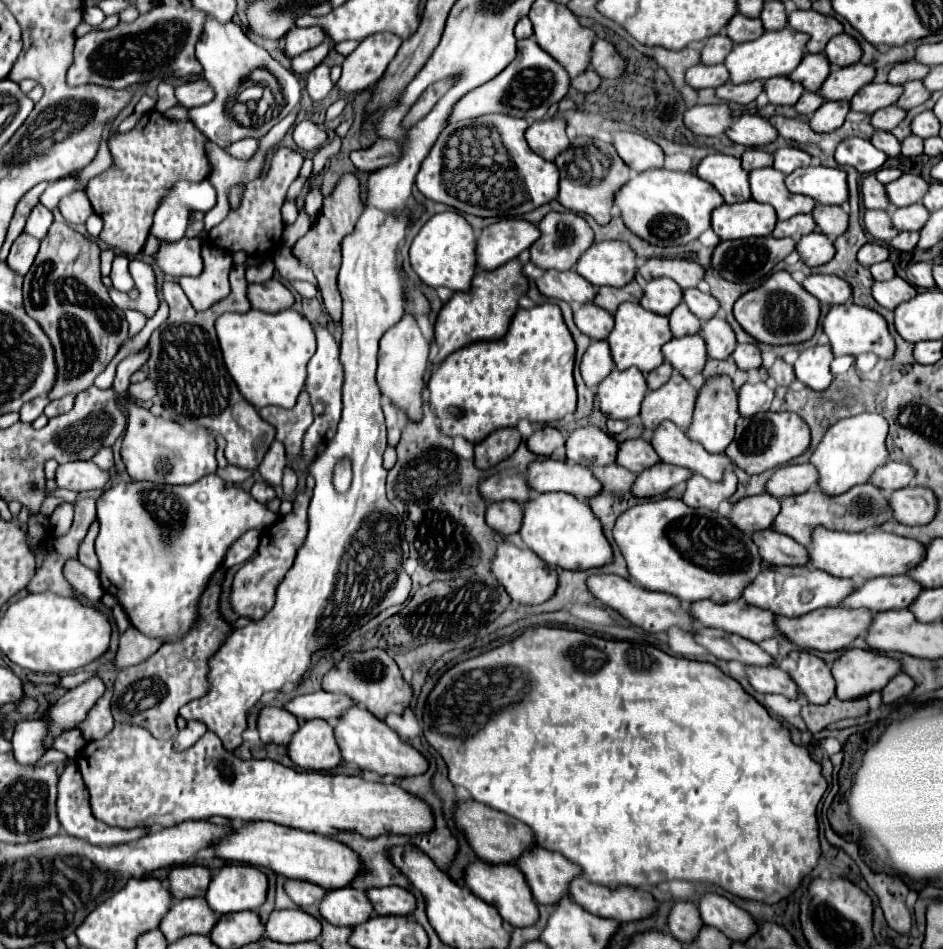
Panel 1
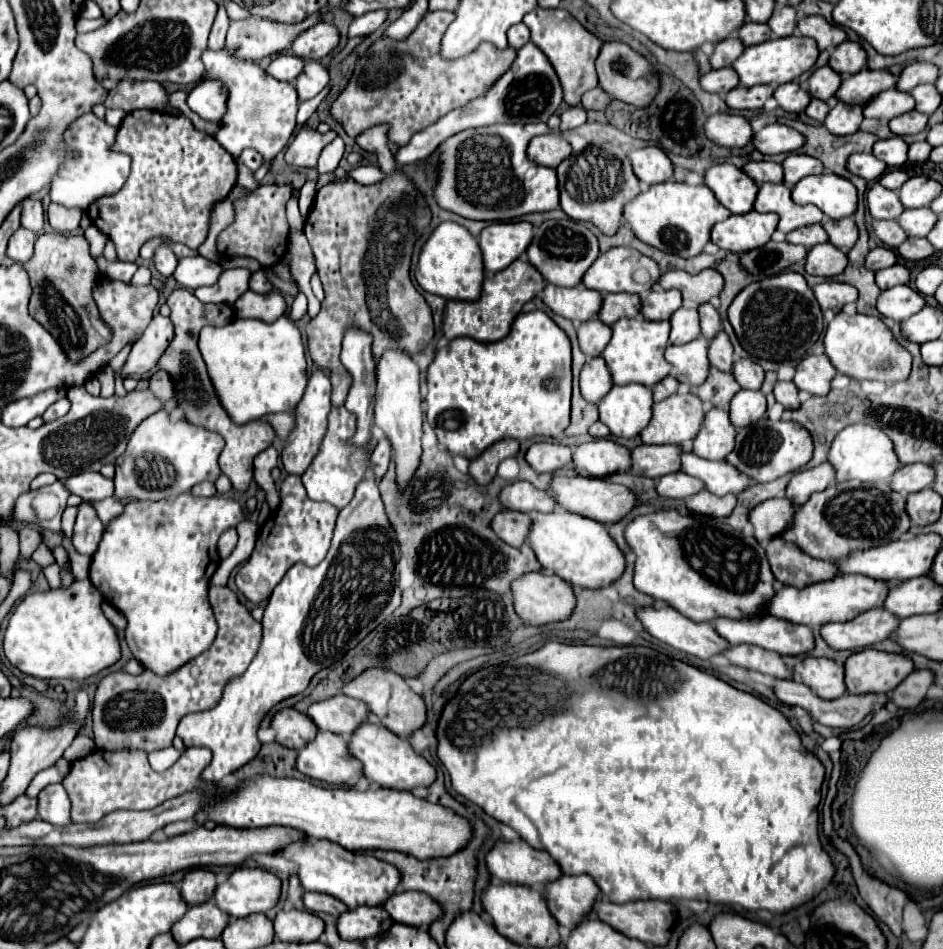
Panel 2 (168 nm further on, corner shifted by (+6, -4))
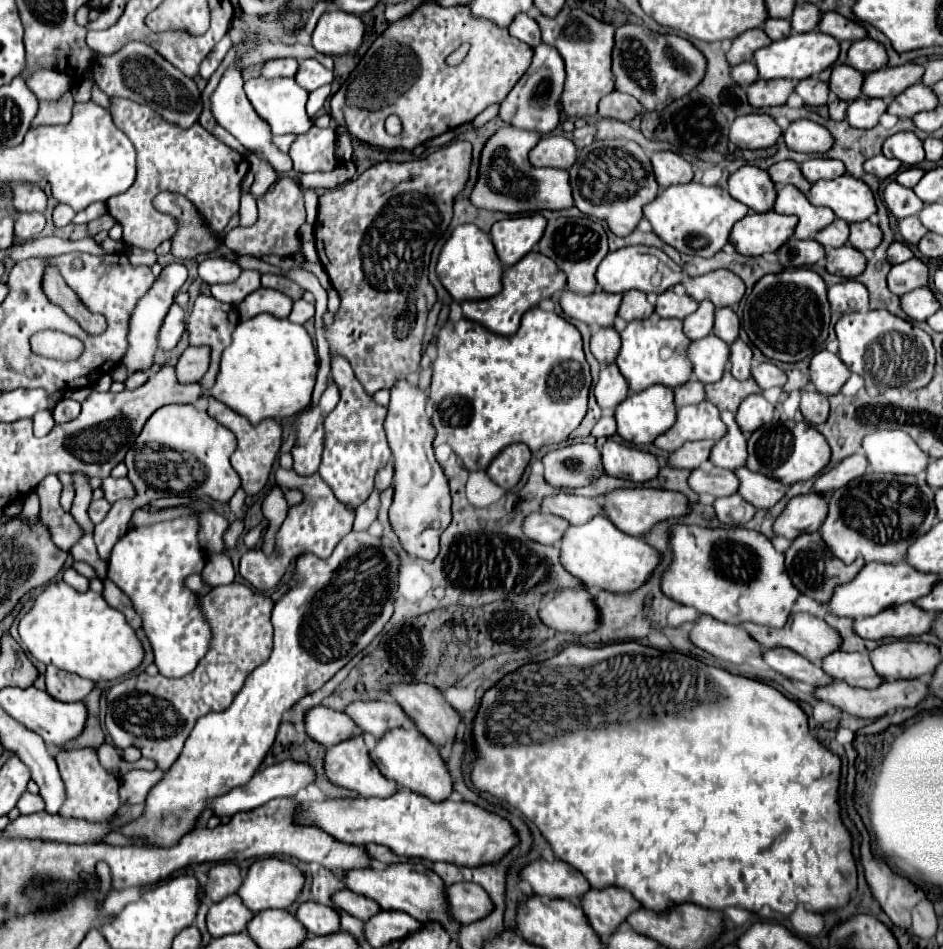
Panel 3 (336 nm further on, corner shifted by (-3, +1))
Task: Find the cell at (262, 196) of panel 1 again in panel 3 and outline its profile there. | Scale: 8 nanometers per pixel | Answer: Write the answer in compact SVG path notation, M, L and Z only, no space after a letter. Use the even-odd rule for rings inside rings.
M281 177L277 183L257 199L259 207L259 219L253 227L235 227L231 229L223 243L235 251L237 255L253 255L253 257L265 257L265 255L279 255L279 257L293 257L301 249L299 241L299 227L305 223L305 209L303 209L303 195L301 187L291 177Z

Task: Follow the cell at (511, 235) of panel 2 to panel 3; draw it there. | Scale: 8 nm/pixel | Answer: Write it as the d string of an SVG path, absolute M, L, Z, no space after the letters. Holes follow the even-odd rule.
M539 213L497 221L491 229L491 239L501 263L509 267L527 255L543 237L545 225L547 221Z

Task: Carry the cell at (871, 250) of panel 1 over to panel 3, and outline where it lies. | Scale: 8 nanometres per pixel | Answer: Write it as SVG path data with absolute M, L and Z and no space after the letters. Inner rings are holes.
M893 241L893 243L889 245L889 249L887 249L887 261L889 261L891 265L895 265L895 263L905 263L905 261L909 261L911 257L913 257L913 251L911 251L905 243Z

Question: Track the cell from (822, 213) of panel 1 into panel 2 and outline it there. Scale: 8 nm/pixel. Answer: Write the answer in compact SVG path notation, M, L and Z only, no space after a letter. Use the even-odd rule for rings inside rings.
M852 218L842 220L828 220L822 224L830 236L830 242L840 250L850 250L858 240L858 226Z

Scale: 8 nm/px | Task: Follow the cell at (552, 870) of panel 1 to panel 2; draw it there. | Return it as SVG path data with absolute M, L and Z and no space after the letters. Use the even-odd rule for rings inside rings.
M586 874L562 876L560 880L546 886L546 902L552 916L570 932L580 920L584 920L584 916L592 914L598 896L598 884Z

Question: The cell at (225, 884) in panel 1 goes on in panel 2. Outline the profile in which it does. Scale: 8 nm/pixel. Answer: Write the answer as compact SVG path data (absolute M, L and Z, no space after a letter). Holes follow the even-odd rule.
M238 868L230 874L228 882L216 888L214 900L232 918L244 918L274 908L280 898L280 888L280 878L268 870Z

